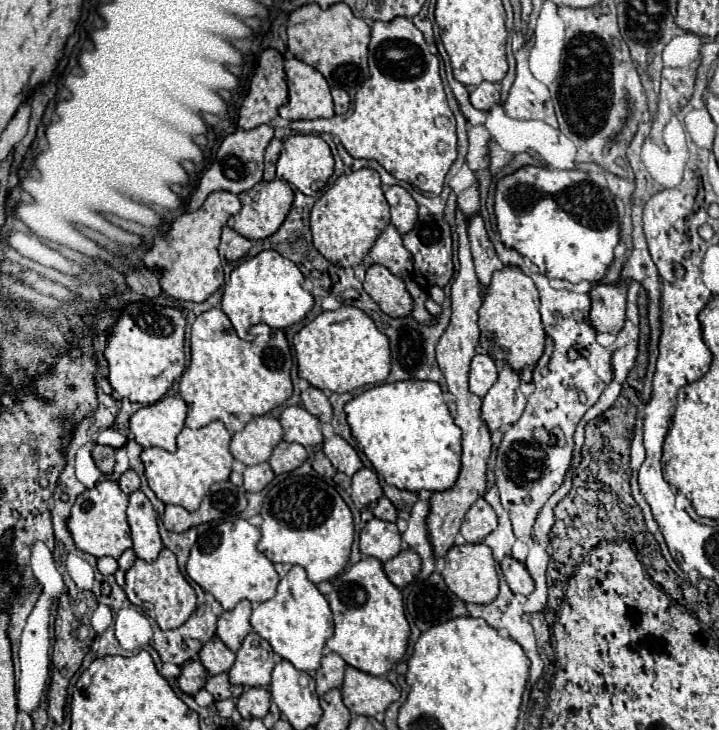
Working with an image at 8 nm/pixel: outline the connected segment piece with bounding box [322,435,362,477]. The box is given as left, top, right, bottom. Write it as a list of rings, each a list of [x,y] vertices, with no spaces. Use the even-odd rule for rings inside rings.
[[[334,435],[332,439],[326,439],[322,449],[324,449],[326,457],[332,461],[332,465],[346,475],[352,477],[358,469],[362,469],[362,461],[360,461],[358,453],[340,435]]]

